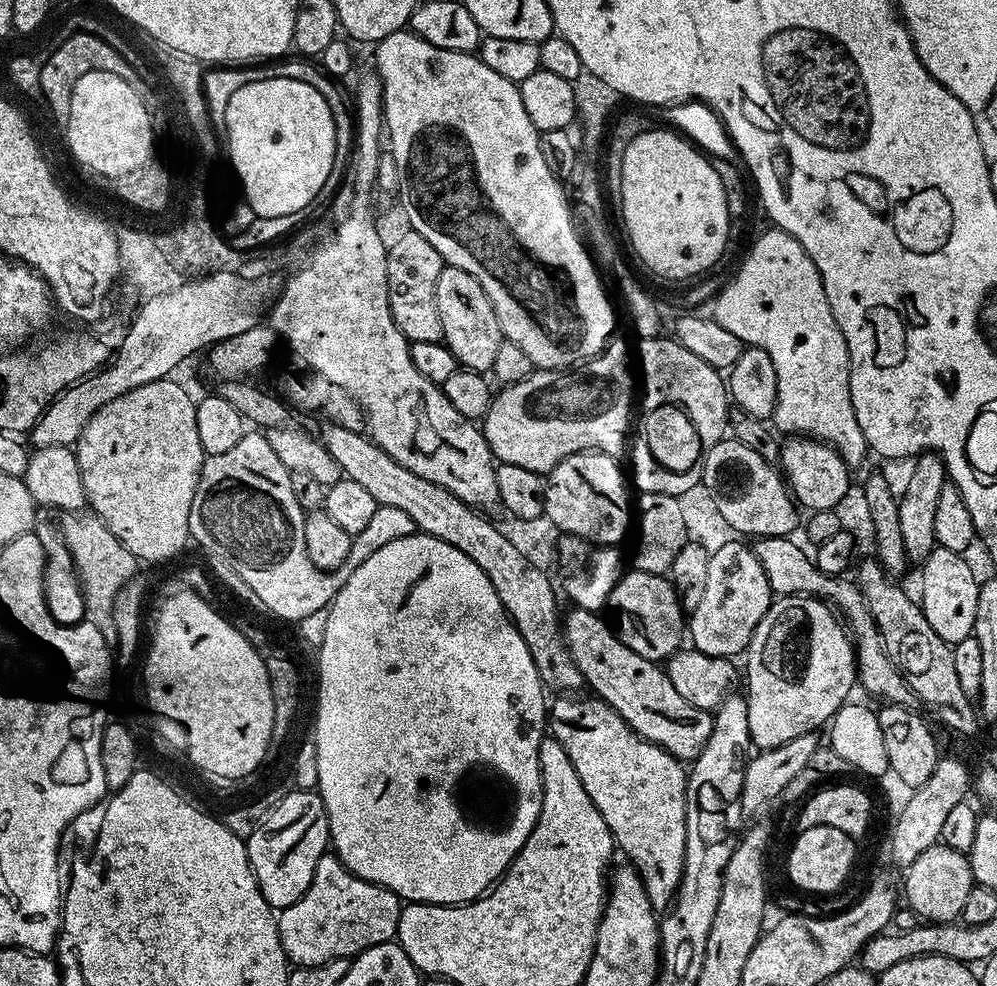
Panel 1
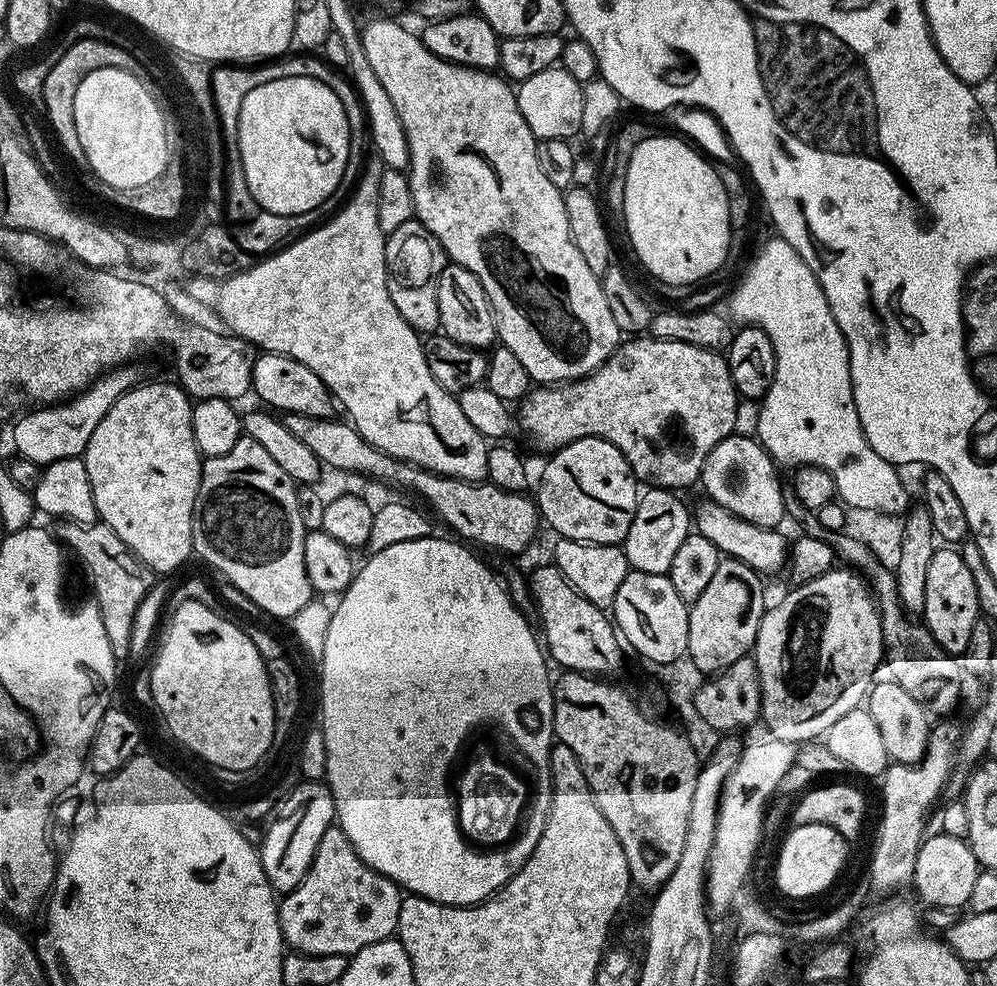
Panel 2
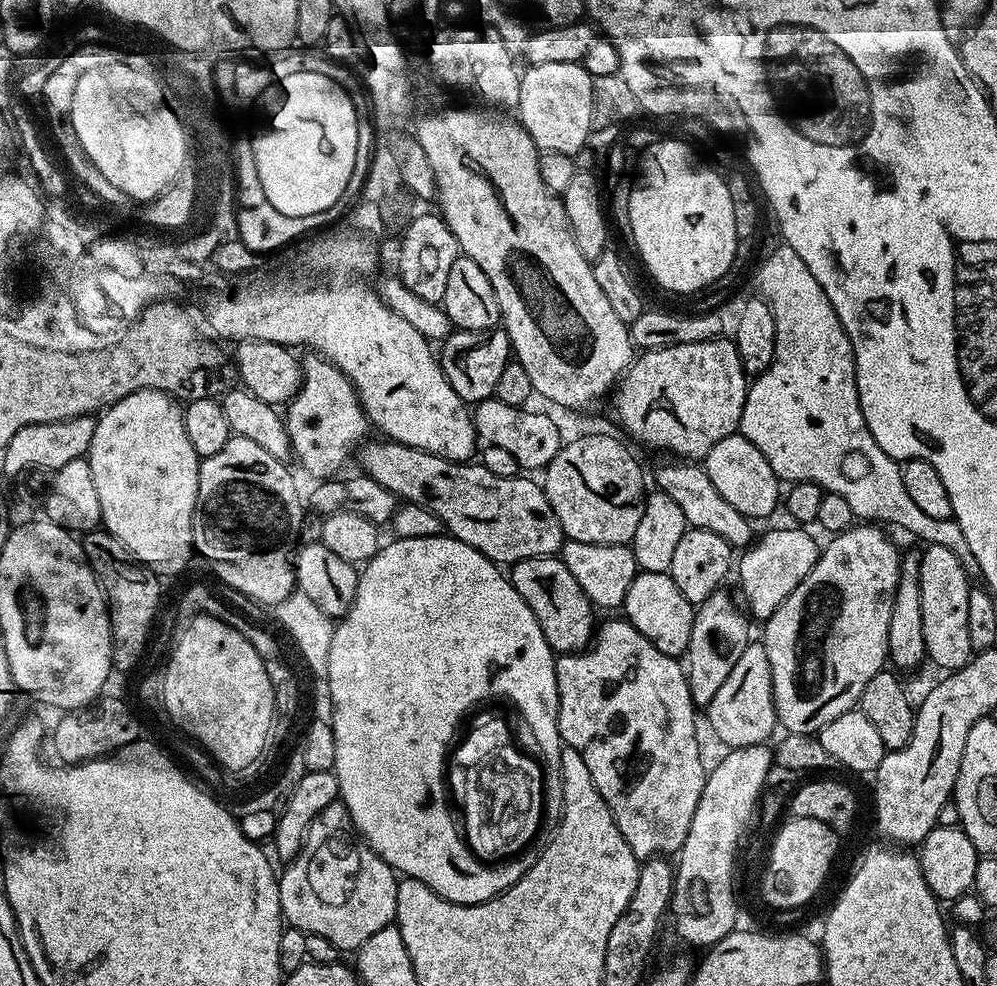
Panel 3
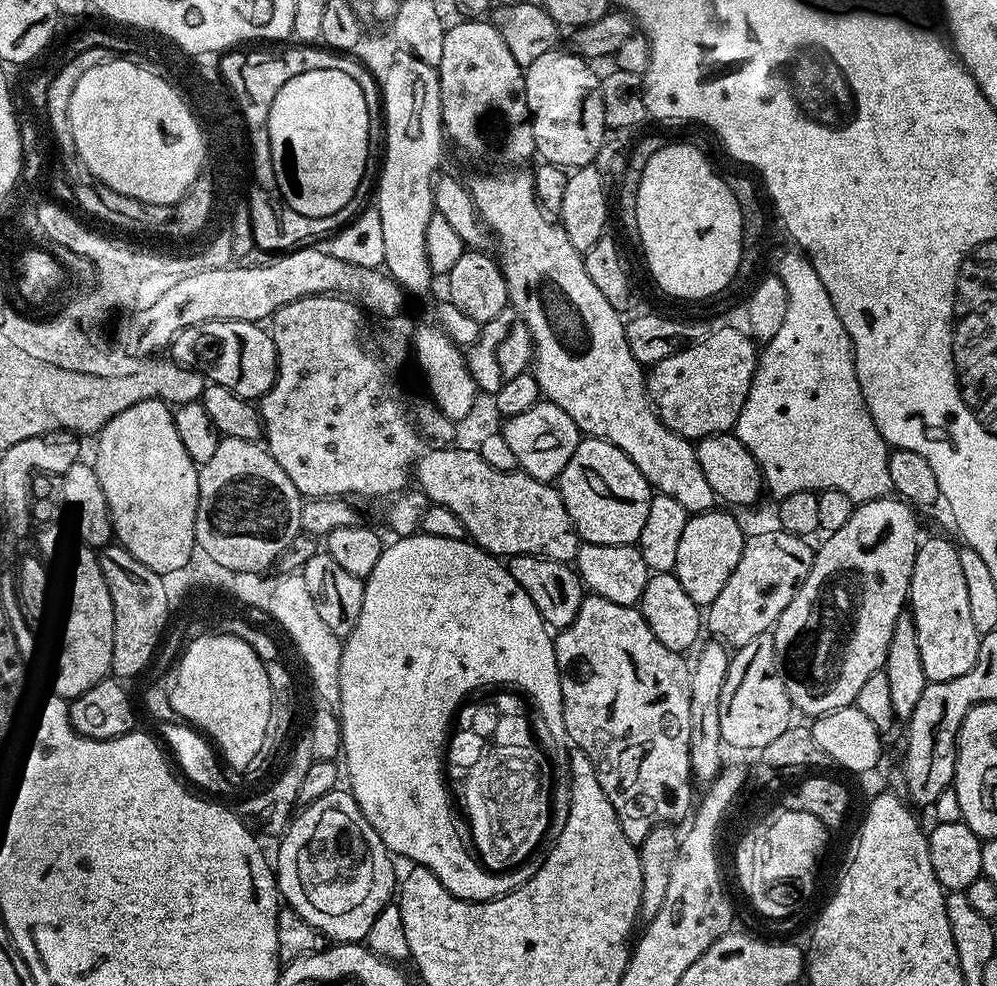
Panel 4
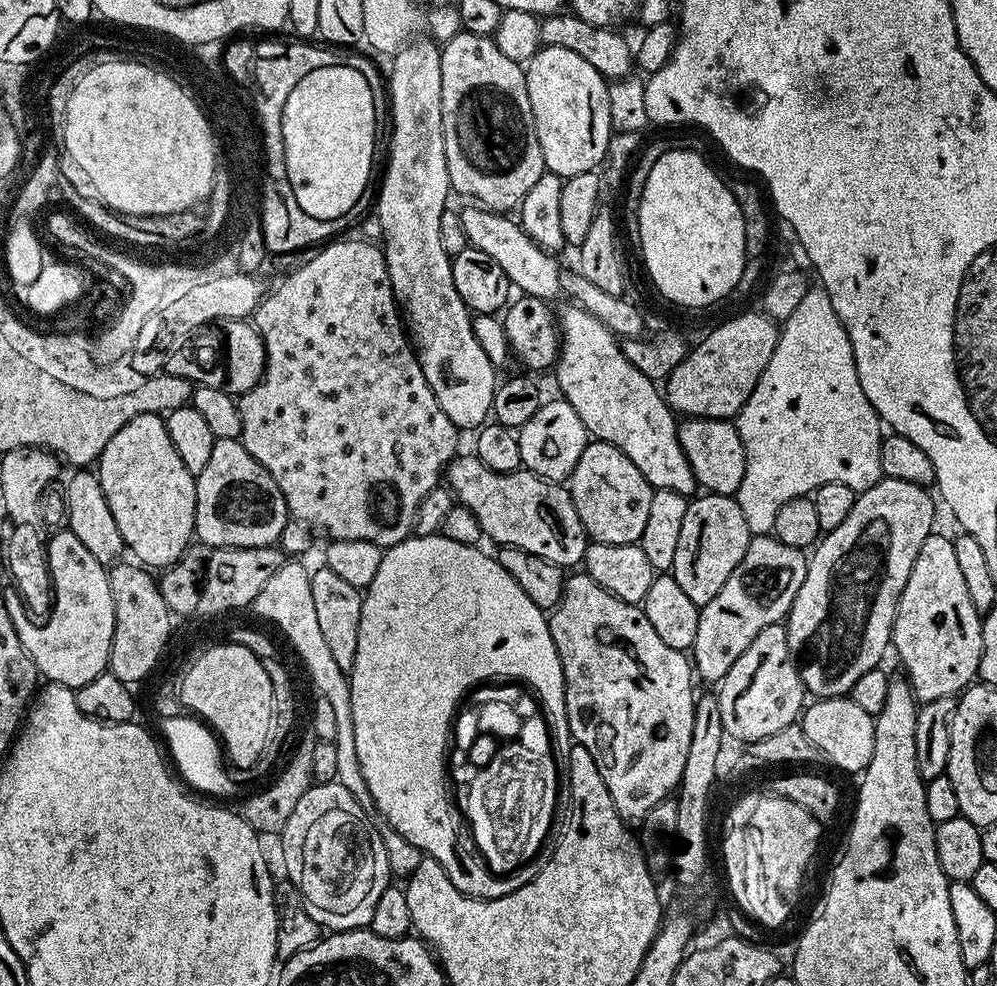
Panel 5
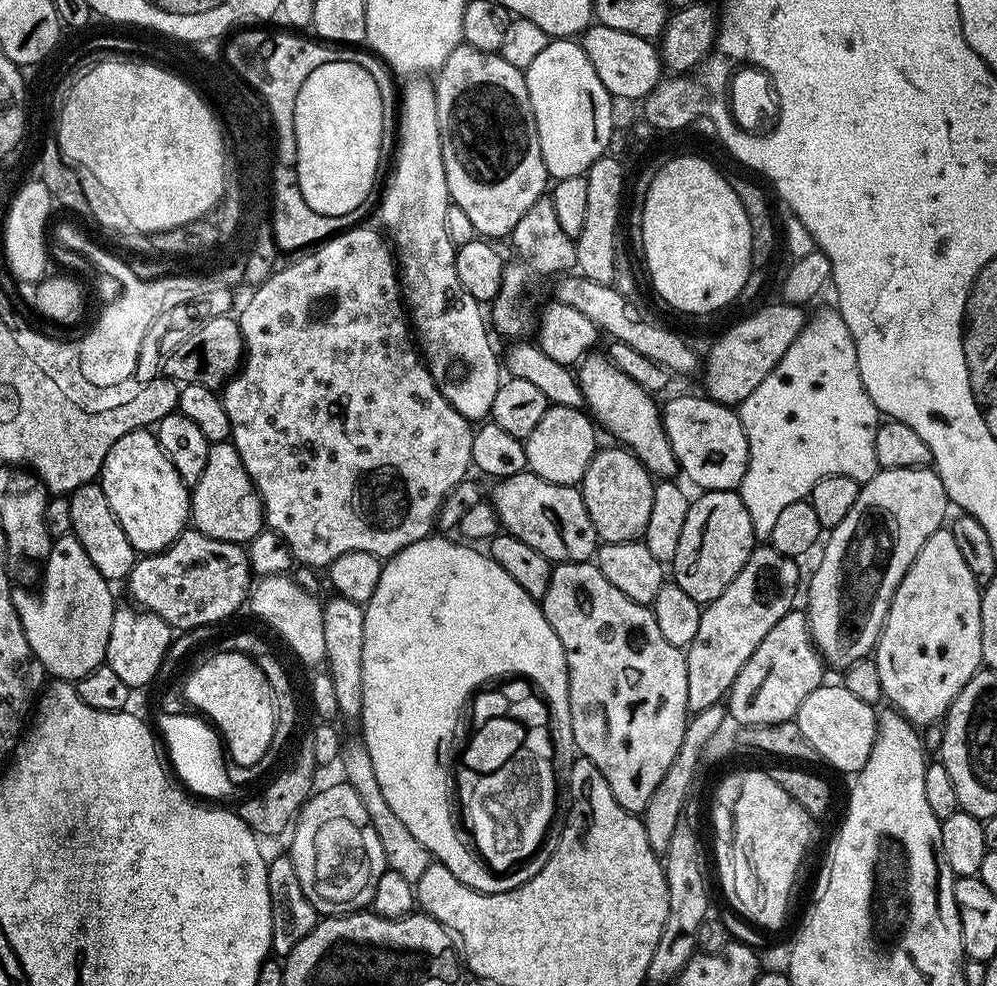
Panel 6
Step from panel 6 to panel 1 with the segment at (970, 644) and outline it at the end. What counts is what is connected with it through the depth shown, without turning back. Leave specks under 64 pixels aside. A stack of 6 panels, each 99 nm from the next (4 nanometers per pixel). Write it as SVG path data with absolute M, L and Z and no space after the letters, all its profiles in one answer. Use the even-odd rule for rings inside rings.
M937 546L922 562L921 568L924 569L920 572L918 603L934 632L951 646L972 635L974 618L978 614L981 581L976 580L975 570L964 559L959 552Z

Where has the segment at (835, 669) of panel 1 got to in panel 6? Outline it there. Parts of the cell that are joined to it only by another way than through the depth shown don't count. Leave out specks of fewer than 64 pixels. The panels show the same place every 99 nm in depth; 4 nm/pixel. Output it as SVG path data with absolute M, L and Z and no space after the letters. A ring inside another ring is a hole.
M932 466L927 468L881 468L874 478L861 484L858 502L854 502L850 514L846 514L846 518L842 518L842 522L838 522L838 526L827 533L822 544L824 553L821 554L820 561L817 562L816 569L812 572L812 581L808 584L808 608L806 607L808 630L812 633L812 642L815 644L817 652L820 653L821 660L829 669L849 668L854 666L854 662L867 660L875 653L876 643L886 622L886 614L890 610L890 602L894 598L906 570L914 562L914 558L918 558L918 550L922 550L922 546L926 546L926 538L930 538L930 534L934 534L945 523L944 515L947 514L948 508L950 509L950 501L946 494L946 486L942 486L942 478Z

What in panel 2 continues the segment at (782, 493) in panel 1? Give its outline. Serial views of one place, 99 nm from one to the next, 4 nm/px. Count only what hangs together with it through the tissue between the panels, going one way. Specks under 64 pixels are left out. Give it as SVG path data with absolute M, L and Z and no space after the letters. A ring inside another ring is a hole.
M740 435L727 436L714 446L714 450L710 450L700 471L699 483L704 484L705 490L708 491L707 499L711 503L730 510L738 518L759 528L779 529L780 523L785 523L786 517L782 486L775 463L759 440L751 435Z

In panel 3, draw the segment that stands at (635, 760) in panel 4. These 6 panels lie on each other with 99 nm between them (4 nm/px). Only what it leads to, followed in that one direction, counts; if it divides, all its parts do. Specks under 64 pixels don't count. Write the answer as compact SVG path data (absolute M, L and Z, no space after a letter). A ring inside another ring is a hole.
M626 618L608 620L597 627L594 632L594 643L579 654L564 654L556 661L556 685L558 686L558 718L556 724L560 728L560 739L565 745L578 754L582 754L582 762L590 769L590 778L594 778L594 786L598 786L598 794L608 803L614 822L618 830L622 830L622 838L630 846L630 850L637 860L643 862L653 858L664 858L672 852L679 853L686 842L686 834L690 830L690 822L694 818L694 810L698 806L698 798L702 798L706 764L700 757L700 740L696 737L697 709L692 702L692 695L688 689L688 677L681 661L675 656L667 656L653 646L637 628Z

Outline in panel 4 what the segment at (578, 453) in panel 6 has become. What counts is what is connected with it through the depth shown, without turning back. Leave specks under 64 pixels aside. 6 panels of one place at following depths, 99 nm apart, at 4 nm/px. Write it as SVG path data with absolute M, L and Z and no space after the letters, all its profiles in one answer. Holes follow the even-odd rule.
M541 400L525 413L507 417L500 428L521 471L535 480L553 481L570 460L582 434L572 418L552 401Z

